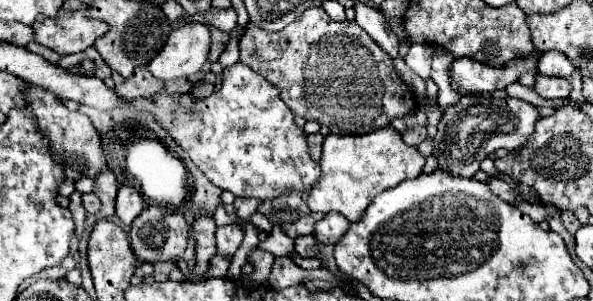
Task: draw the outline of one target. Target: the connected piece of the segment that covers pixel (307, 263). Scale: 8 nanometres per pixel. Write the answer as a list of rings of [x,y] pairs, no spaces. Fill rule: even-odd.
[[[292,252],[292,254],[290,254],[290,258],[292,258],[292,260],[303,269],[311,270],[324,267],[324,264],[318,257],[303,258],[296,252]]]

